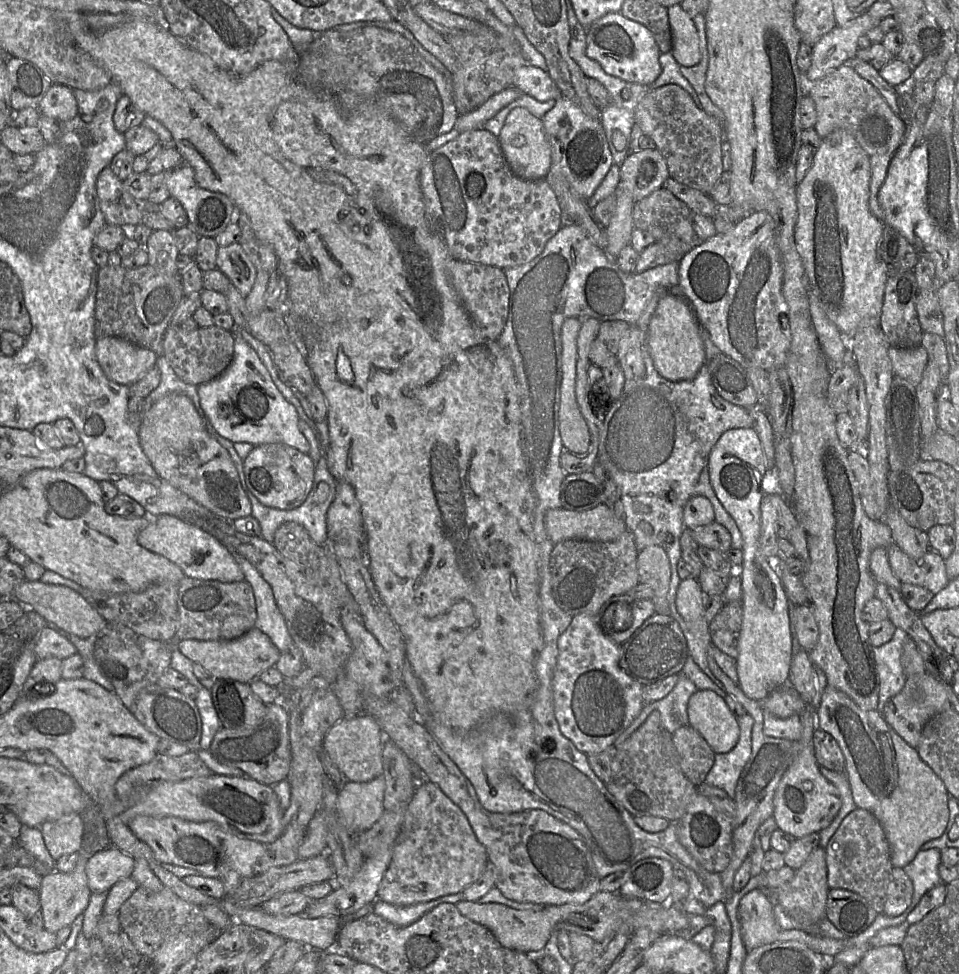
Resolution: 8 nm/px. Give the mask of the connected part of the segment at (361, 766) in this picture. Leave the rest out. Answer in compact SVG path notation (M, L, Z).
M368 715L345 717L326 734L322 750L349 782L369 782L383 775L382 754L386 738L377 722Z

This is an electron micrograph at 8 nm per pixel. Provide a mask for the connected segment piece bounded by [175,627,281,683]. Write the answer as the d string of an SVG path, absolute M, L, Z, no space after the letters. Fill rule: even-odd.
M254 627L232 640L183 640L175 645L191 661L200 664L214 679L231 679L241 683L256 680L265 670L275 667L281 652L271 639Z

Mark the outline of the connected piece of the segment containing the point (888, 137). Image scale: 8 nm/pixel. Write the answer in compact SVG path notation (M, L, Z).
M849 63L818 80L806 79L806 96L815 103L817 121L814 128L822 139L836 129L843 129L850 133L868 154L871 170L869 207L871 213L883 221L884 212L878 201L879 189L887 176L894 154L903 142L905 122L891 109L876 87L858 74Z

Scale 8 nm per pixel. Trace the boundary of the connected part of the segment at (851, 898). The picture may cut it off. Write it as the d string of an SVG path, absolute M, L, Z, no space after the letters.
M840 888L828 891L826 918L846 937L865 931L878 913L859 894Z

